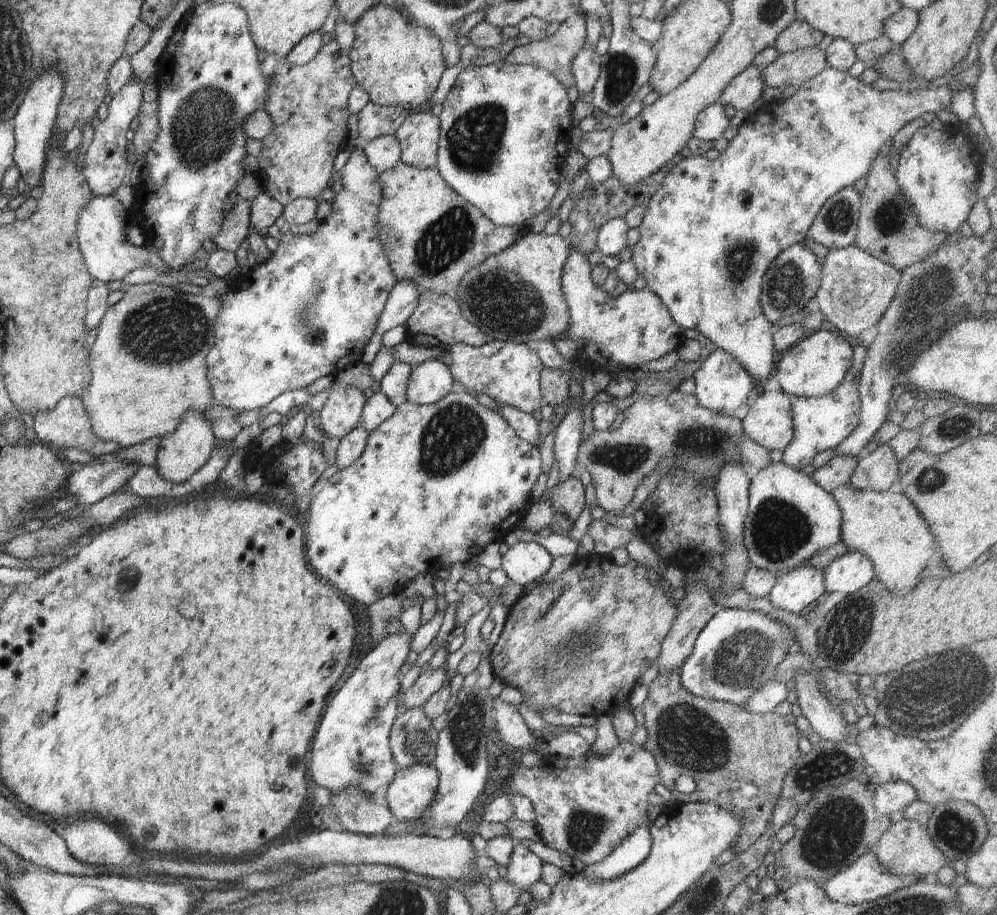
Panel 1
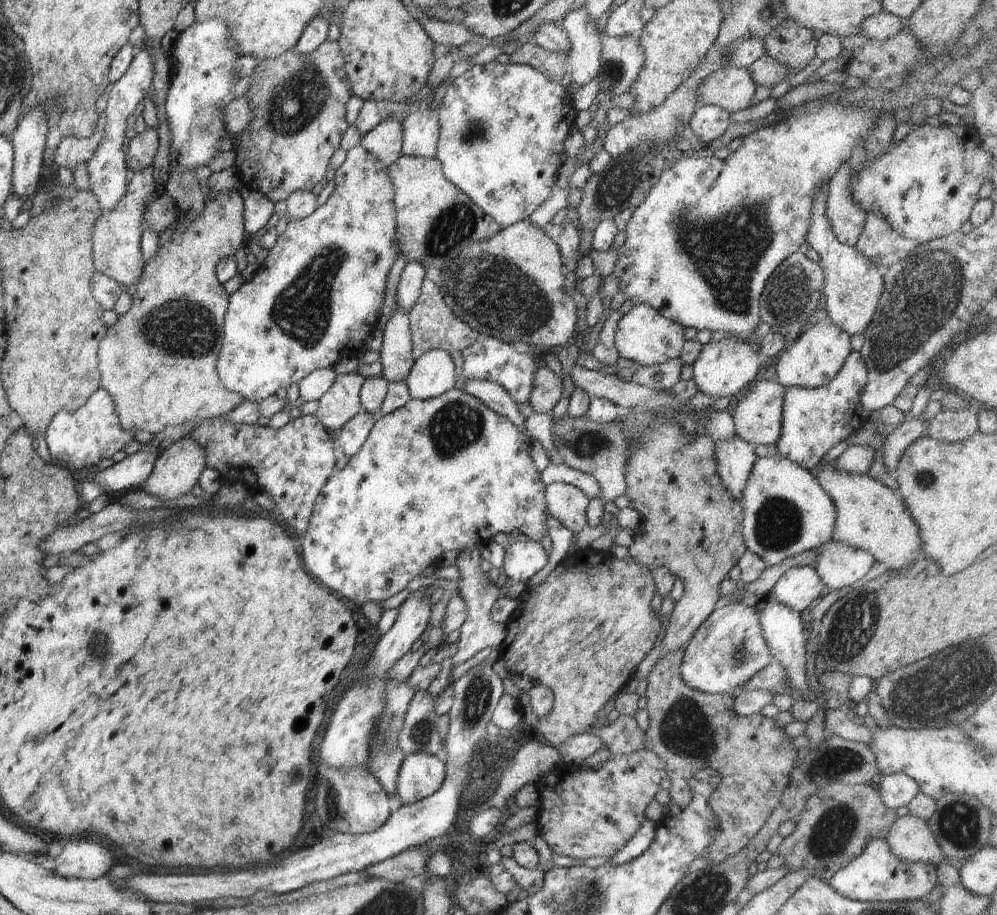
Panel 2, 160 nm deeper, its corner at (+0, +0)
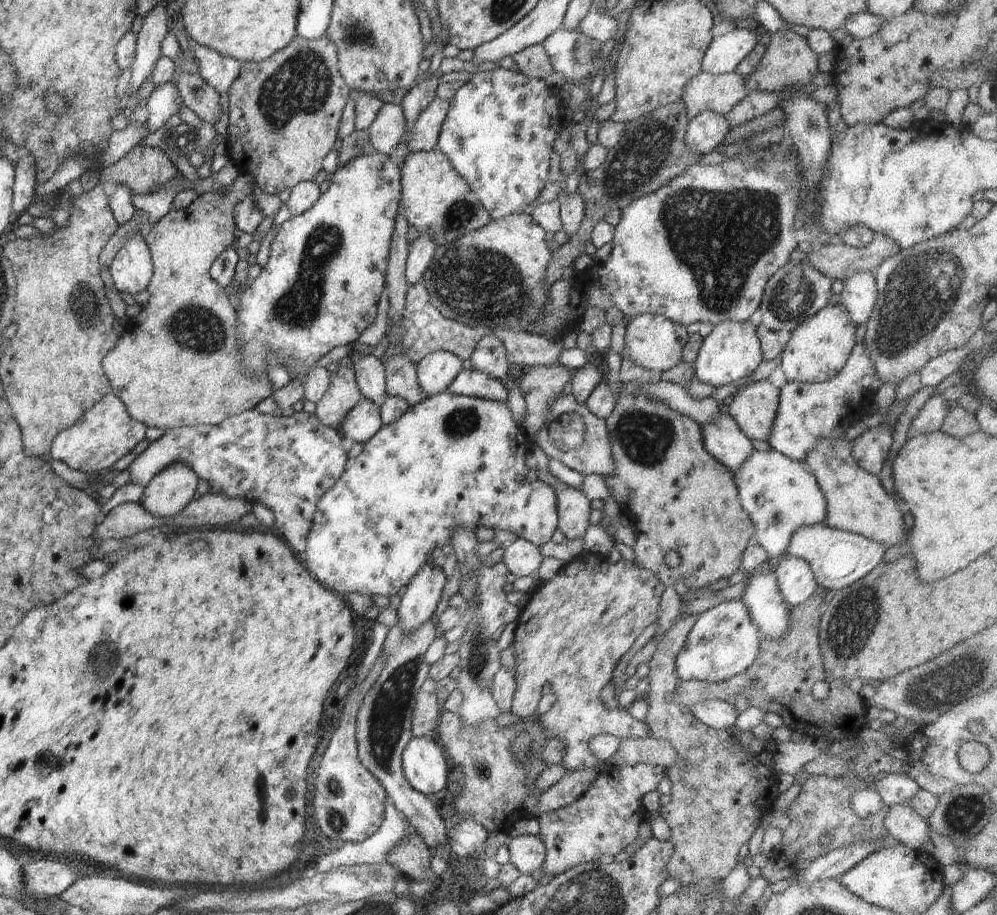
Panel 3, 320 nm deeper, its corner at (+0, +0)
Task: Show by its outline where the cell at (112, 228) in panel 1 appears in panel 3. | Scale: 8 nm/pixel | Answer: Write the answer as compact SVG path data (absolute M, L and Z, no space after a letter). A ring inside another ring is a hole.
M130 234L109 267L114 288L129 300L146 290L153 276L154 268L144 235Z

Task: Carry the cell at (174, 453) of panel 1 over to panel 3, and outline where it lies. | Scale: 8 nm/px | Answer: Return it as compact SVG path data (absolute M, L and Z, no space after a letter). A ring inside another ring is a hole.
M174 462L144 487L141 504L157 518L174 517L198 496L198 476L190 466Z

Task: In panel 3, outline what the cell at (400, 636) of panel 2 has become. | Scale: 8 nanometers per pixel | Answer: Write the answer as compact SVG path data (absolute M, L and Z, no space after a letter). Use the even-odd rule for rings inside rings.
M430 557L430 560L422 564L422 568L410 578L406 592L396 610L402 630L406 632L418 630L418 626L433 618L443 597L443 589L448 585L447 577L440 566L442 560L435 562L439 565L436 566Z

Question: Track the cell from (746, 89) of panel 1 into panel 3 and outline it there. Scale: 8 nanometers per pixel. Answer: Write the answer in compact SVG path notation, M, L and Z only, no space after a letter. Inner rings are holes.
M701 71L686 84L682 103L692 120L702 112L726 115L748 94L744 77L736 72L716 75Z

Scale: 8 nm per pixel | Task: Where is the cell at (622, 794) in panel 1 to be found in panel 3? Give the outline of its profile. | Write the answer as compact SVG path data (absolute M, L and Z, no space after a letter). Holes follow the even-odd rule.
M636 764L616 767L615 770L601 769L592 785L576 800L563 808L537 817L540 823L538 838L545 846L544 873L560 875L577 865L597 861L601 856L616 856L633 846L638 838L639 826L648 814L642 798L658 788L670 772L660 766Z

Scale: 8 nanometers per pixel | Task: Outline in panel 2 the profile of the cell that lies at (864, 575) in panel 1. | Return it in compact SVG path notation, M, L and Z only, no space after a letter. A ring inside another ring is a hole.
M830 540L814 549L818 576L831 590L855 586L872 568L875 558L867 551Z

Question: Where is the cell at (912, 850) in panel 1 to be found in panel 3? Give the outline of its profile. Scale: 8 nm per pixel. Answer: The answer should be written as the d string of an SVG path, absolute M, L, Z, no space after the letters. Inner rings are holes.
M896 804L883 812L883 824L892 839L911 850L922 851L929 841L931 827L909 806Z

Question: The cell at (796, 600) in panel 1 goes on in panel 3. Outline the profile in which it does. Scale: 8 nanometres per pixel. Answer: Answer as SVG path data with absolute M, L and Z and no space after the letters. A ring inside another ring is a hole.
M788 553L779 559L773 560L776 566L774 572L778 589L784 601L791 607L800 606L814 596L819 583L806 563L806 560L790 556Z

